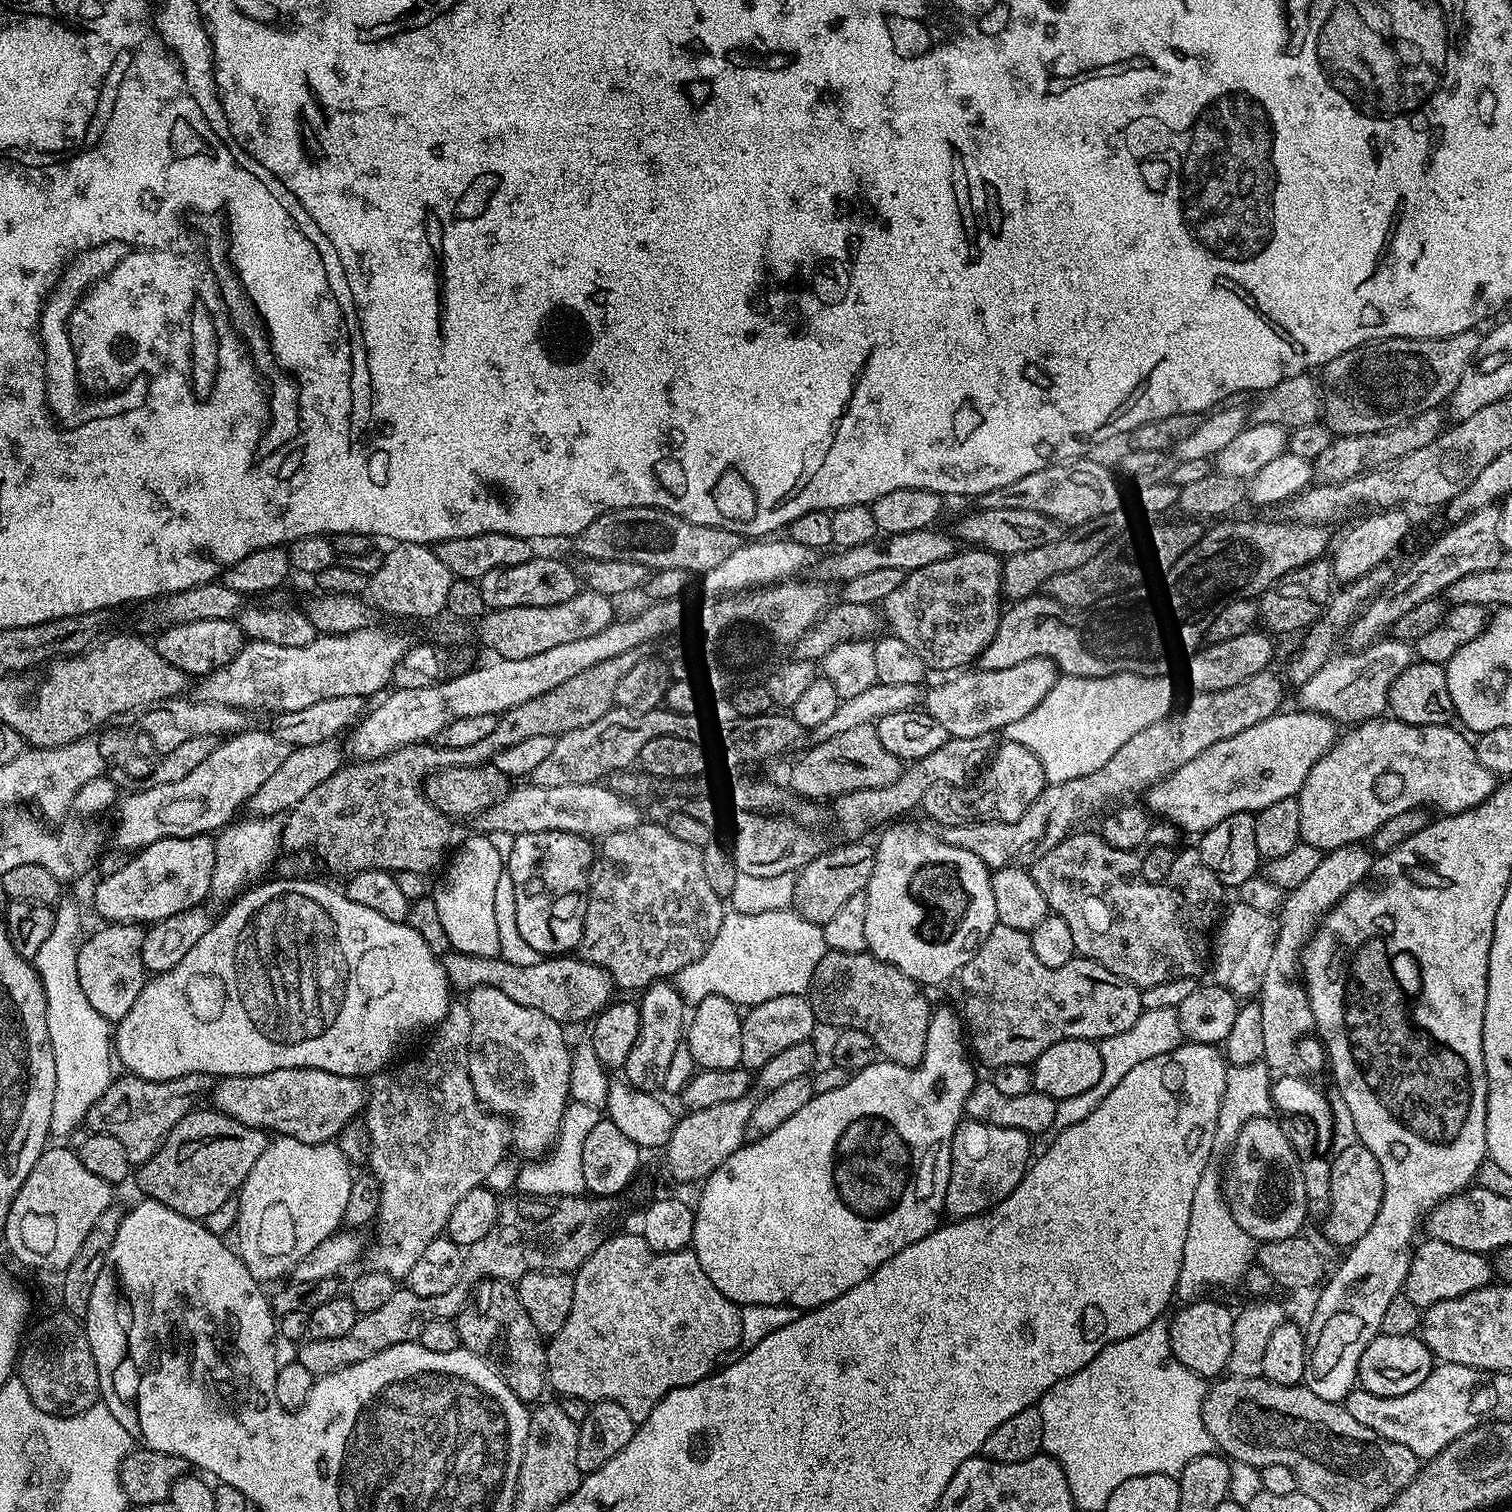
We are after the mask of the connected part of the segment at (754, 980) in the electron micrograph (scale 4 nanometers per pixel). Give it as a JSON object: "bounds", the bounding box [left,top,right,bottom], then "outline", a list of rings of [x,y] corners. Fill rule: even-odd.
{"bounds":[674,909,827,1008],"outline":[[[780,909],[763,914],[731,911],[725,913],[714,942],[710,944],[702,958],[676,973],[674,983],[685,1005],[695,1006],[704,998],[718,996],[726,998],[734,1005],[749,1008],[778,998],[779,995],[805,995],[811,989],[814,970],[827,951],[823,927],[802,918],[794,910]]]}

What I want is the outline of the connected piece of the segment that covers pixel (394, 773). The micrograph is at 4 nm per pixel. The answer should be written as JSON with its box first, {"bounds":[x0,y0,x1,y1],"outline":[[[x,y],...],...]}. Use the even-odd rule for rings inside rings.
{"bounds":[280,651,637,878],"outline":[[[635,651],[618,654],[616,658],[606,658],[606,662],[598,662],[596,666],[582,670],[582,674],[574,674],[574,678],[562,682],[562,686],[554,686],[554,690],[546,690],[546,694],[530,698],[530,702],[522,702],[522,706],[514,706],[509,712],[503,713],[497,719],[494,730],[490,730],[482,742],[474,742],[474,746],[446,748],[434,742],[425,742],[394,750],[381,760],[345,763],[334,774],[330,774],[326,782],[310,790],[310,794],[306,794],[306,798],[302,798],[302,802],[298,802],[298,806],[287,813],[284,832],[280,835],[280,848],[288,852],[316,852],[317,858],[341,878],[355,876],[357,872],[366,870],[382,870],[393,874],[414,870],[431,874],[440,863],[439,868],[445,863],[449,851],[448,839],[452,832],[448,829],[449,817],[425,798],[422,791],[424,781],[433,772],[446,768],[475,768],[478,764],[487,764],[499,752],[510,746],[518,746],[518,742],[525,738],[557,737],[564,732],[590,726],[590,722],[598,722],[598,718],[602,718],[602,714],[606,714],[613,703],[612,695],[618,682],[622,682],[622,674],[626,674],[626,670],[630,670],[637,659]]]}

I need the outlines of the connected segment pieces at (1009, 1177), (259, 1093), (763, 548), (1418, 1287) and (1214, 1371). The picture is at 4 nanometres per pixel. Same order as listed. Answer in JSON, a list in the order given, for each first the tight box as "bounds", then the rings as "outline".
[{"bounds":[943,1118,1033,1220],"outline":[[[971,1118],[961,1119],[952,1139],[950,1182],[946,1186],[943,1215],[952,1220],[981,1216],[1001,1204],[1022,1182],[1033,1159],[1029,1133],[1010,1126],[994,1126]]]},{"bounds":[210,1068,366,1144],"outline":[[[283,1068],[270,1070],[266,1074],[226,1076],[217,1079],[210,1093],[210,1104],[215,1111],[226,1114],[246,1126],[263,1128],[265,1132],[275,1134],[277,1137],[298,1138],[298,1142],[307,1144],[327,1144],[335,1141],[340,1131],[365,1111],[366,1088],[354,1076],[330,1074],[326,1070],[313,1068]]]},{"bounds":[703,538,814,598],"outline":[[[756,538],[751,542],[741,543],[738,550],[734,550],[734,554],[730,554],[730,558],[726,558],[726,562],[721,562],[719,566],[714,566],[714,570],[703,573],[704,592],[708,596],[716,596],[712,598],[724,598],[729,594],[744,594],[749,590],[760,590],[765,586],[773,586],[781,582],[789,581],[799,577],[803,568],[811,569],[814,564],[813,549],[802,546],[798,542],[787,538]]]},{"bounds":[1402,1238,1494,1310],"outline":[[[1431,1238],[1422,1240],[1415,1245],[1410,1270],[1406,1274],[1402,1289],[1403,1296],[1410,1298],[1414,1306],[1423,1310],[1432,1304],[1465,1296],[1493,1283],[1494,1264],[1487,1255],[1470,1250],[1458,1250],[1458,1246],[1449,1246],[1441,1240]]]},{"bounds":[1167,1298,1233,1378],"outline":[[[1197,1298],[1180,1307],[1184,1308],[1177,1310],[1173,1320],[1167,1321],[1174,1358],[1178,1358],[1178,1362],[1182,1362],[1182,1366],[1186,1366],[1186,1370],[1194,1374],[1205,1378],[1219,1377],[1228,1367],[1232,1349],[1233,1309],[1228,1309],[1226,1305],[1219,1304],[1216,1300],[1203,1298]]]}]

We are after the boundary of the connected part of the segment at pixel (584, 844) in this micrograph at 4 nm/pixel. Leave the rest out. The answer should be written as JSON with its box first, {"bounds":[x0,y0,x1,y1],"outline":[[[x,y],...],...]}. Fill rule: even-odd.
{"bounds":[506,832,594,954],"outline":[[[535,832],[534,834],[522,834],[515,837],[512,842],[512,849],[506,853],[506,880],[514,886],[514,902],[516,903],[516,913],[518,914],[518,934],[534,950],[541,954],[568,954],[573,950],[579,949],[582,930],[584,929],[584,915],[588,905],[588,882],[590,879],[590,869],[594,863],[594,844],[591,839],[575,836],[569,832]]]}

